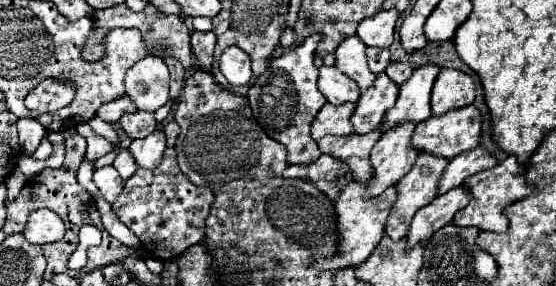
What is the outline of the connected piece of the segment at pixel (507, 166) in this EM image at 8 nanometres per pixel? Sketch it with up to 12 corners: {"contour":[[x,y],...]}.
{"contour":[[512,155],[464,181],[458,227],[504,233],[504,207],[532,193]]}

